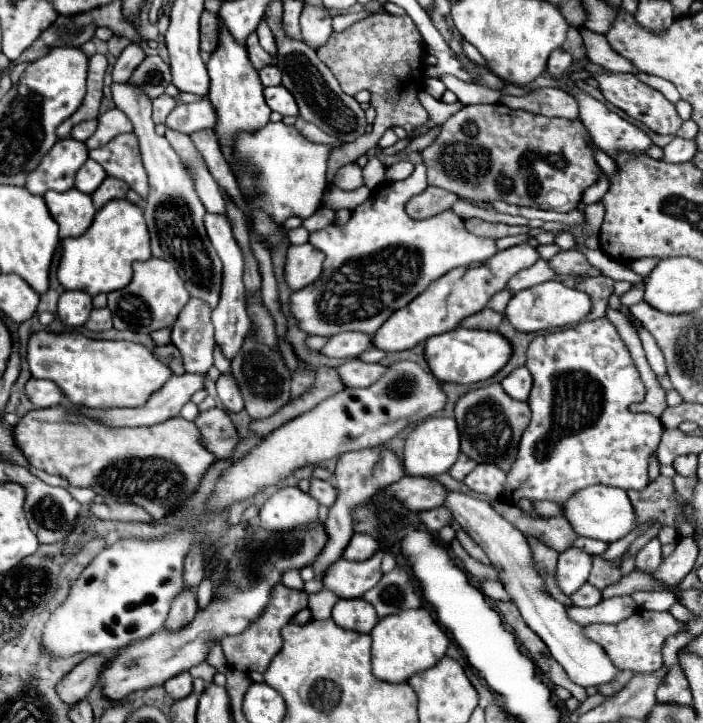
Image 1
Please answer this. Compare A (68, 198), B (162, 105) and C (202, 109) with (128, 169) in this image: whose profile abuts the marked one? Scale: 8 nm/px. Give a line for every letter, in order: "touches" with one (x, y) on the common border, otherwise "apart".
A: apart
B: apart
C: apart

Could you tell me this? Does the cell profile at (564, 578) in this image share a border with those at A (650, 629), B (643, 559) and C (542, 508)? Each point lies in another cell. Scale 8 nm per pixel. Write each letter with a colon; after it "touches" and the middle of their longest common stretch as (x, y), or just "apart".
A: apart
B: apart
C: apart

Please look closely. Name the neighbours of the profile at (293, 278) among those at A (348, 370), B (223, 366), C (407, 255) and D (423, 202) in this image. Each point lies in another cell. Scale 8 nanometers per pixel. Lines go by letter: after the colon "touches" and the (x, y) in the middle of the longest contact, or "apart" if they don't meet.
A: apart
B: apart
C: touches (322, 266)
D: apart

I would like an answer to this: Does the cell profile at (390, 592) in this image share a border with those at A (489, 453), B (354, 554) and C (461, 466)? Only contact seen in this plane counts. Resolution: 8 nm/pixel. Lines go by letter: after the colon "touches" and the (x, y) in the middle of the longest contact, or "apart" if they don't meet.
A: apart
B: apart
C: apart

